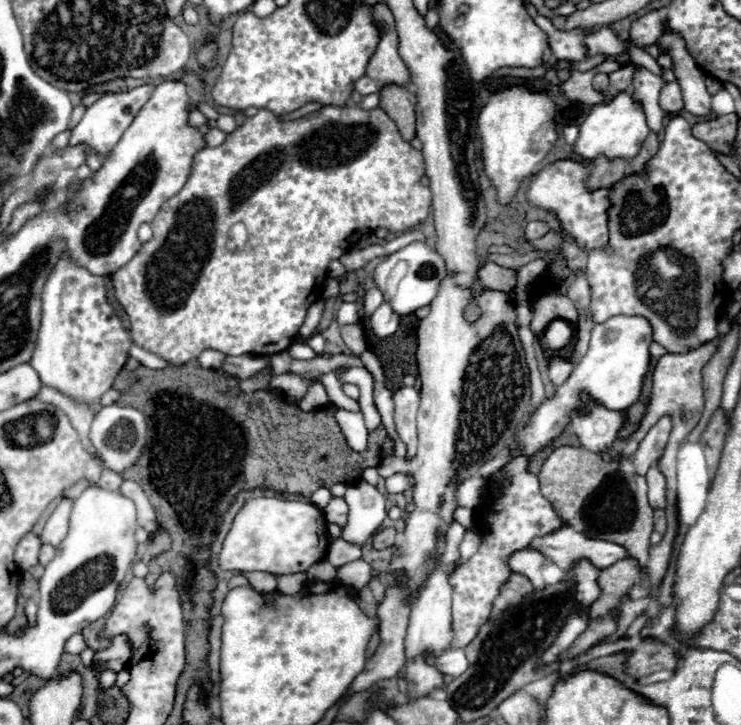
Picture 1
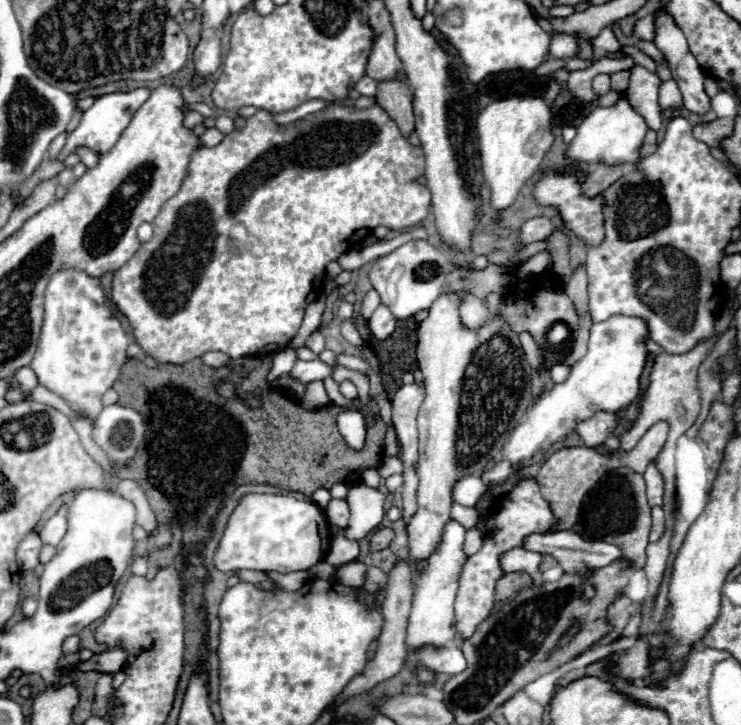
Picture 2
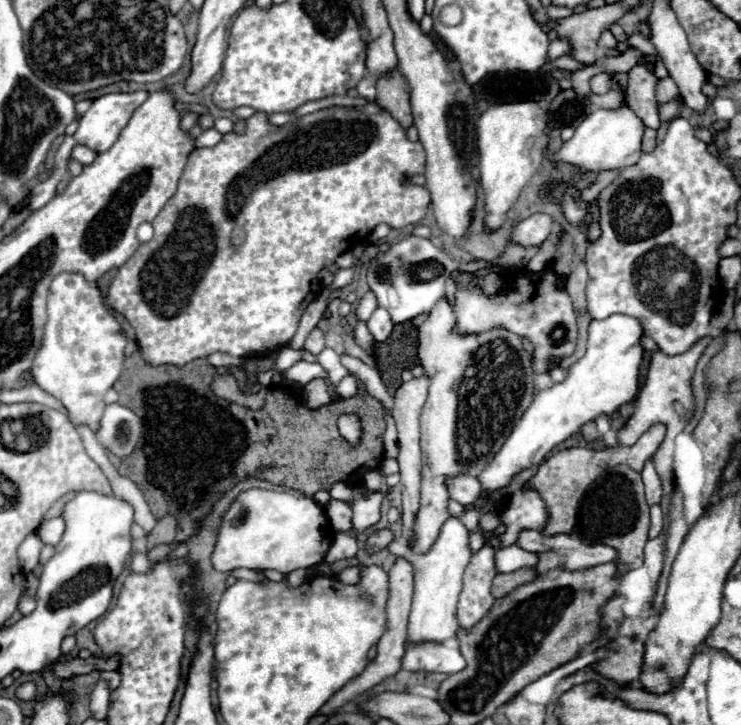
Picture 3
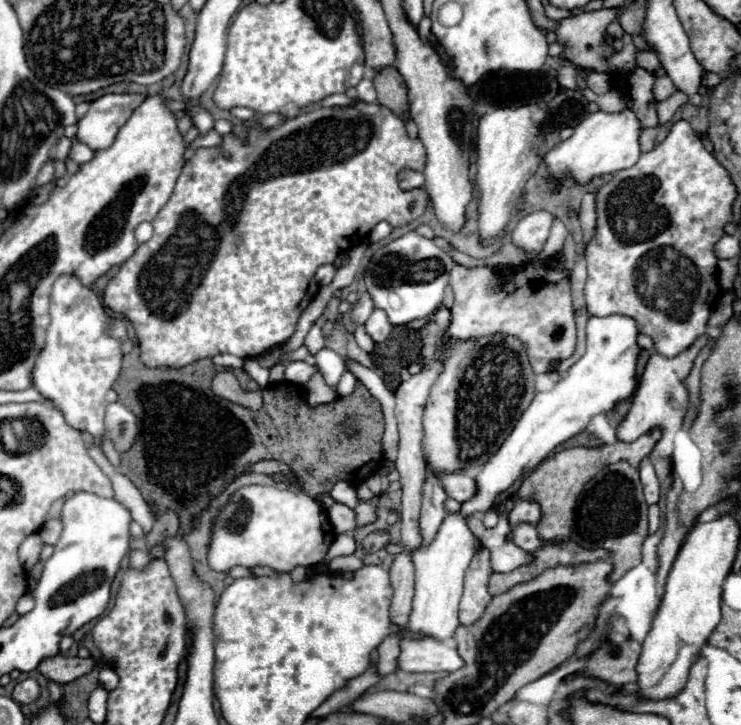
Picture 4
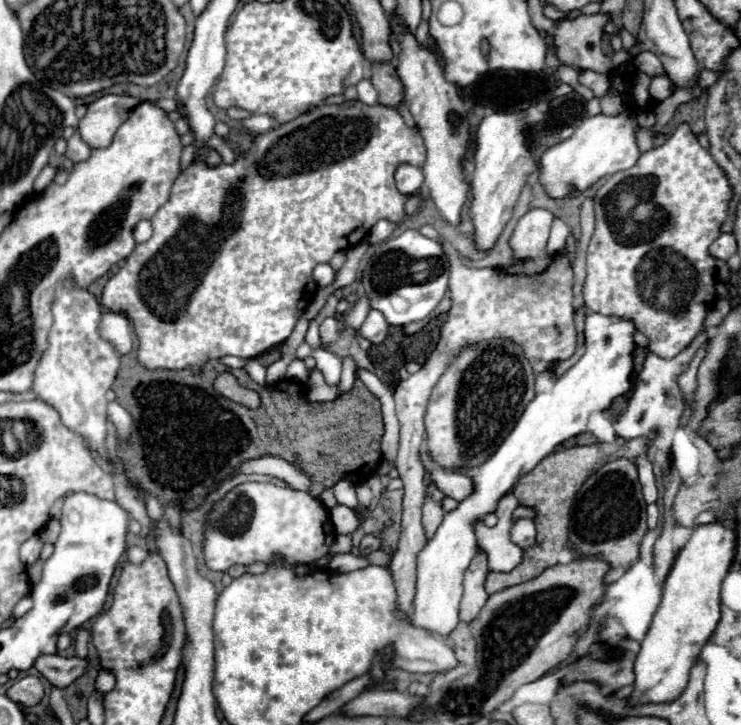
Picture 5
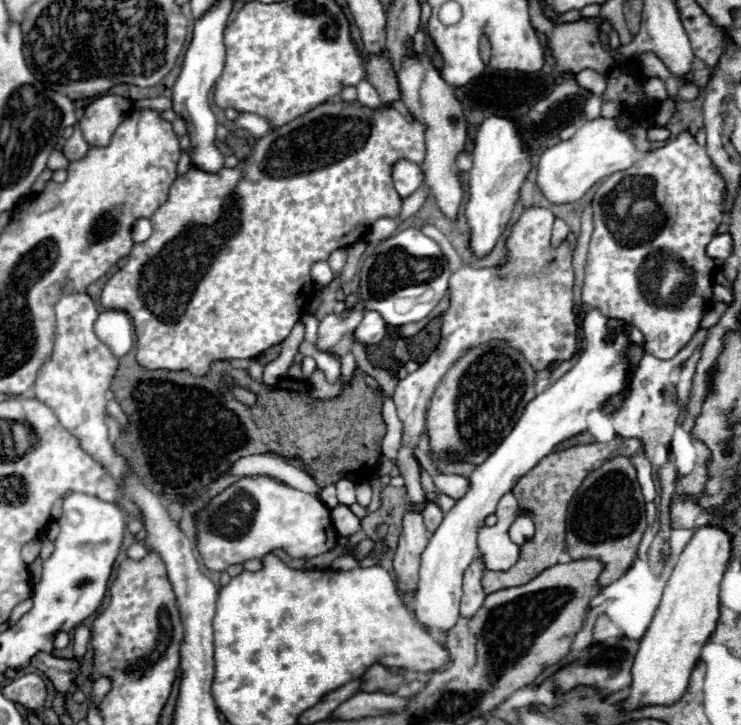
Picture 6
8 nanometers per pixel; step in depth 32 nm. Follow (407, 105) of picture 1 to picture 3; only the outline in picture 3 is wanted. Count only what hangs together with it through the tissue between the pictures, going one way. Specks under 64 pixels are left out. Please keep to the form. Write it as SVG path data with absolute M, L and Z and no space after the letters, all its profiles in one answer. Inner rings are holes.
M394 70L392 74L376 80L376 102L386 112L390 112L404 130L412 126L412 106L410 106L410 86L404 76Z

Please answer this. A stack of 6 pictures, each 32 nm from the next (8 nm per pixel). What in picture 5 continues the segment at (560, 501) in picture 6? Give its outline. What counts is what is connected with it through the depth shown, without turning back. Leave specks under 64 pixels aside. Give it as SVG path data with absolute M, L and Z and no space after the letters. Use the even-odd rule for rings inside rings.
M616 438L612 444L592 444L592 446L574 446L568 450L560 450L554 452L550 456L546 456L532 472L528 472L526 476L520 478L520 482L514 488L514 496L518 498L520 504L528 504L534 506L538 510L538 518L534 520L536 524L536 540L540 540L540 544L536 548L528 548L524 550L524 554L528 556L528 560L524 560L524 564L520 564L520 568L514 568L508 574L498 574L498 572L490 572L488 574L488 592L496 594L502 592L504 588L528 582L532 578L536 578L538 574L542 574L546 568L556 566L558 564L558 552L568 544L568 524L570 524L570 508L574 504L574 498L578 494L578 490L582 488L582 484L594 474L598 472L606 462L614 462L618 458L626 458L630 462L636 462L638 456L648 452L650 442L646 438L636 438L636 440L620 440Z

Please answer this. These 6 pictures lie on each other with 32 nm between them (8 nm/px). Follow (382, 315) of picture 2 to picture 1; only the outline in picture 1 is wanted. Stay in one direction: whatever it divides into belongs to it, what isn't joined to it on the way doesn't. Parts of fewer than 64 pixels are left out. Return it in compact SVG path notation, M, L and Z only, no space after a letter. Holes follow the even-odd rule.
M388 302L380 304L380 308L370 316L370 328L378 338L392 336L400 326L400 316L392 310Z

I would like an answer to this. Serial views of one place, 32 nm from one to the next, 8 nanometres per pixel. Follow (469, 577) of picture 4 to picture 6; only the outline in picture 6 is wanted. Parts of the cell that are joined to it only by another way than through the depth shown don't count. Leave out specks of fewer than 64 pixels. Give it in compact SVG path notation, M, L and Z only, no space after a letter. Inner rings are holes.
M478 556L472 560L472 564L468 566L468 570L464 574L464 596L462 596L462 604L460 604L462 618L472 618L486 600L486 594L482 588L484 570L486 570L486 564Z

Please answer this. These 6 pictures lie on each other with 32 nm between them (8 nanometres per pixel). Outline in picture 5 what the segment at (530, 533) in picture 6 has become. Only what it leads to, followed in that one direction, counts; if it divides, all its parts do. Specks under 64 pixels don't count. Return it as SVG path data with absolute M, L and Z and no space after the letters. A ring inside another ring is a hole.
M516 520L512 530L510 530L510 538L514 544L518 544L520 548L532 548L536 546L536 528L532 520Z

